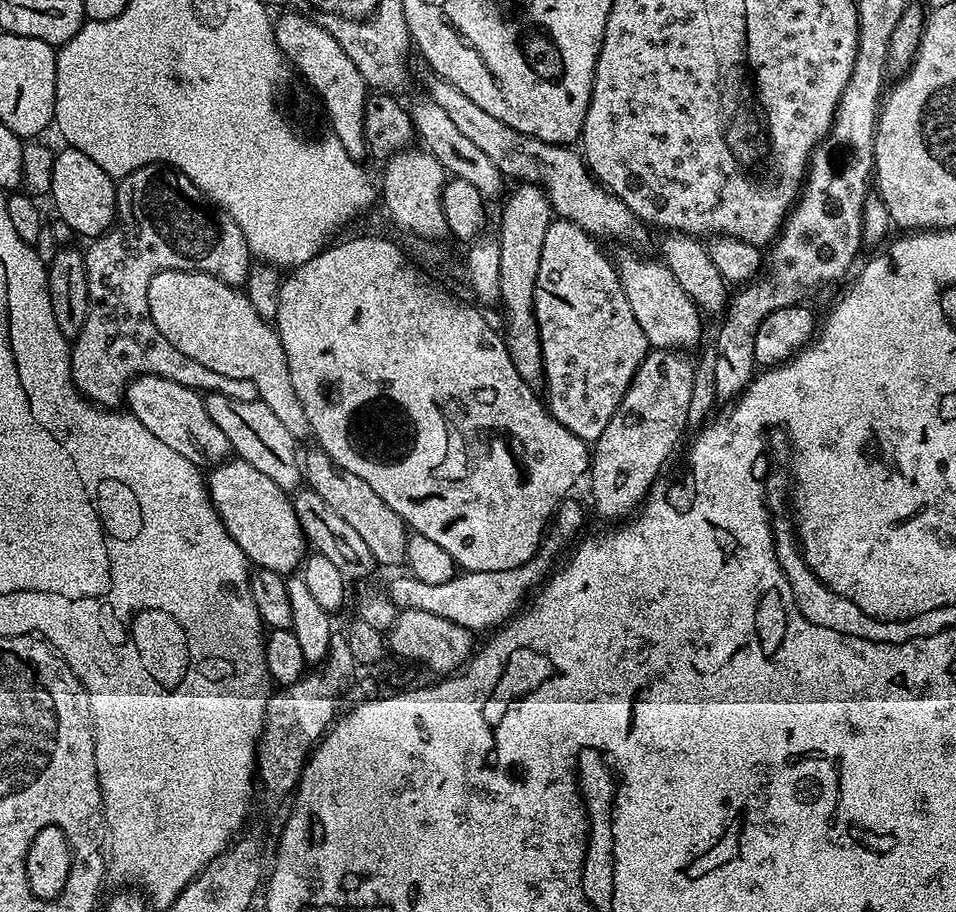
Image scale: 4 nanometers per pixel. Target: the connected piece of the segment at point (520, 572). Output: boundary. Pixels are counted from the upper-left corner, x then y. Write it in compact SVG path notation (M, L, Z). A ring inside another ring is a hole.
M531 559L521 567L509 570L460 572L448 582L430 586L410 574L394 577L384 588L387 597L396 608L426 610L454 621L471 632L492 630L503 625L515 615L524 593L533 591L545 575L546 564L540 559ZM544 572L544 573L543 573Z

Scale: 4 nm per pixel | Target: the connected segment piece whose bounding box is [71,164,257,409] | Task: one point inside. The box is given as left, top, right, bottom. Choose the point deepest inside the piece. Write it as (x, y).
(163, 222)

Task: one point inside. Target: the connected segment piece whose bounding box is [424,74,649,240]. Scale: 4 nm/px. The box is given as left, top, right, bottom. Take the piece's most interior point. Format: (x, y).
(576, 195)

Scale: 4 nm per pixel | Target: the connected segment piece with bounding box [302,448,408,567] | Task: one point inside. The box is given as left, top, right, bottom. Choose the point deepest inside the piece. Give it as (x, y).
(384, 531)

